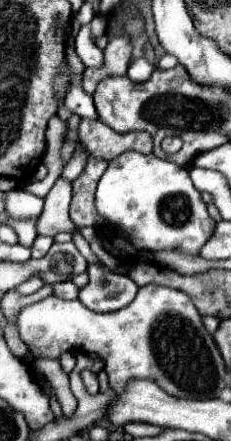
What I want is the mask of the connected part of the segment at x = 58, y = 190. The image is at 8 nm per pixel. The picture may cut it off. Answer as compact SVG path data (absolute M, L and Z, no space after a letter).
M60 177L56 181L56 185L52 187L52 191L44 199L46 201L44 211L42 211L42 215L38 217L38 223L36 223L38 235L54 237L60 231L70 231L72 227L76 229L76 225L68 217L70 199L72 199L72 183L66 181L64 177Z

